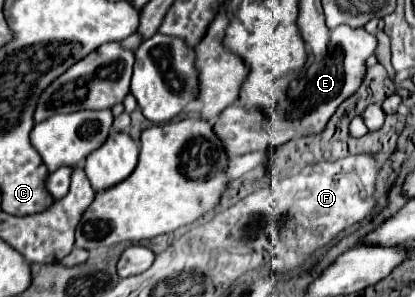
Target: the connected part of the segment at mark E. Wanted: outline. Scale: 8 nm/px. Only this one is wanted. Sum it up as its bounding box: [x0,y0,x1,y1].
[214,25,376,155]

